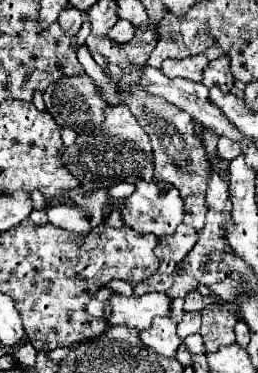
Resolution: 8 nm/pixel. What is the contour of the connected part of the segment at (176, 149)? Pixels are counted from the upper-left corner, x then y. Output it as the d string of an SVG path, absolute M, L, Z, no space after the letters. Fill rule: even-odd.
M140 70L126 72L124 80L120 80L118 86L132 92L132 96L126 96L122 104L126 104L126 108L132 110L132 114L138 118L138 122L150 136L154 148L154 182L170 182L172 186L178 188L182 200L186 200L192 194L206 194L208 178L212 172L202 140L194 132L194 120L190 118L190 114L182 112L180 108L166 102L164 98L150 96L142 88L138 88L136 84L138 78L140 78Z

